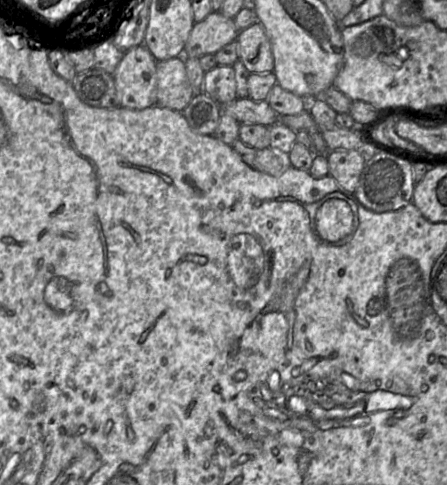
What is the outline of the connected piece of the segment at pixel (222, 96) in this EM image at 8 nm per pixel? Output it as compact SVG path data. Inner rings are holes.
M217 65L206 72L203 91L221 106L236 100L238 97L233 66Z

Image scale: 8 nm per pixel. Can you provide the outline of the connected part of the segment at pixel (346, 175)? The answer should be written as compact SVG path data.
M334 150L327 153L329 175L347 192L354 193L358 187L365 158L358 150Z

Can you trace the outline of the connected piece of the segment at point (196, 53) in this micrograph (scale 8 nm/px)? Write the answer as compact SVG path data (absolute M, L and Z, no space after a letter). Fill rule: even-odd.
M213 11L203 21L194 24L182 56L200 58L216 54L227 44L237 41L238 33L234 19Z

